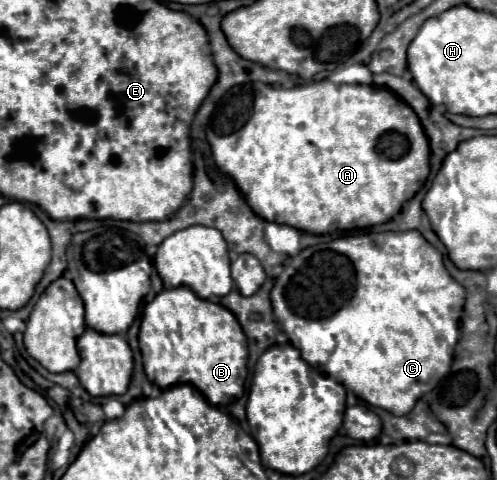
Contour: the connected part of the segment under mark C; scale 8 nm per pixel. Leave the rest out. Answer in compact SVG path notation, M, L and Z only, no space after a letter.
M404 231L404 233L364 233L364 235L346 235L338 237L330 243L320 243L314 247L302 249L296 257L290 257L284 261L284 271L276 277L276 283L272 287L272 309L276 315L276 321L282 325L288 341L300 351L302 359L316 371L322 371L324 375L336 379L346 389L354 391L360 399L366 403L386 409L392 415L406 415L414 403L428 391L432 391L450 371L454 345L458 341L458 321L464 307L464 287L456 283L450 273L446 271L442 263L442 255L418 233L418 231Z

